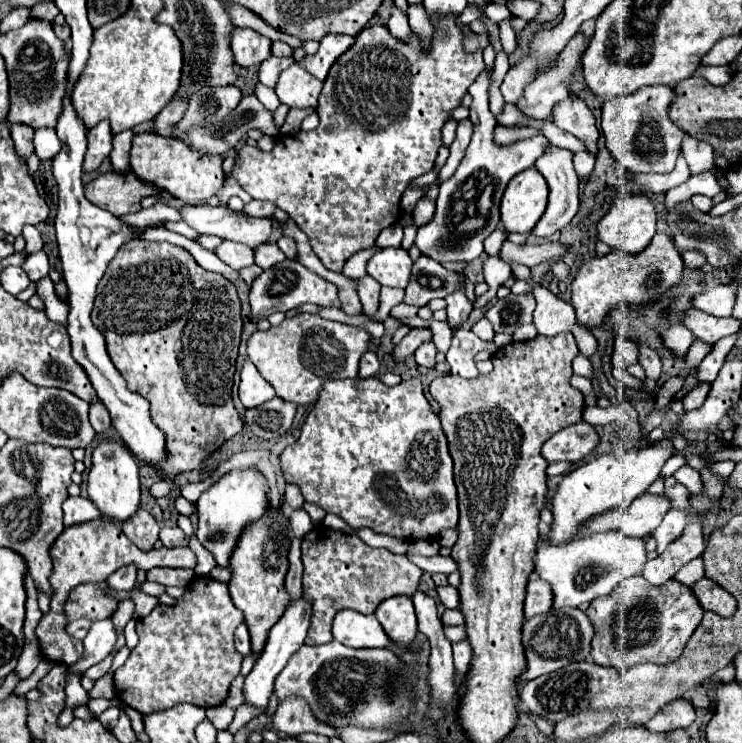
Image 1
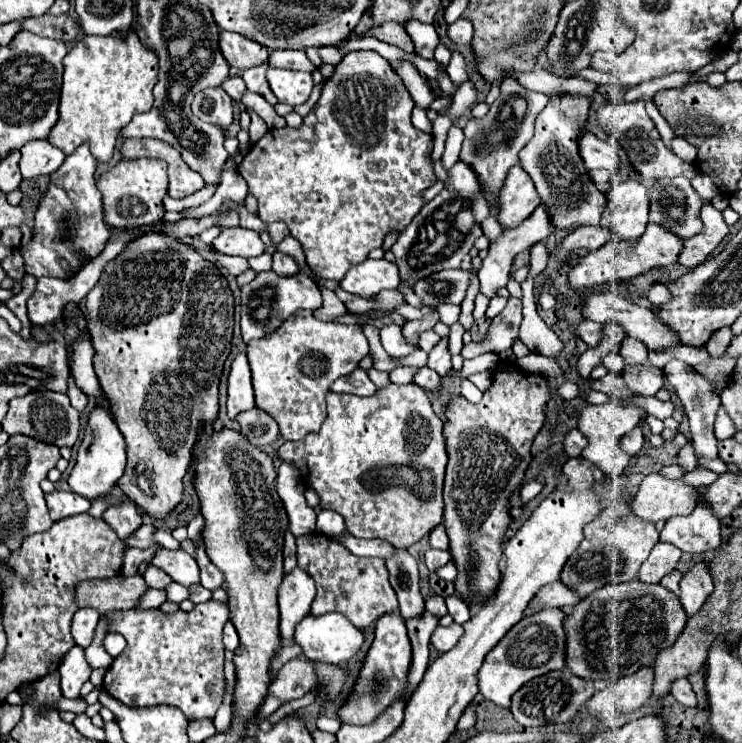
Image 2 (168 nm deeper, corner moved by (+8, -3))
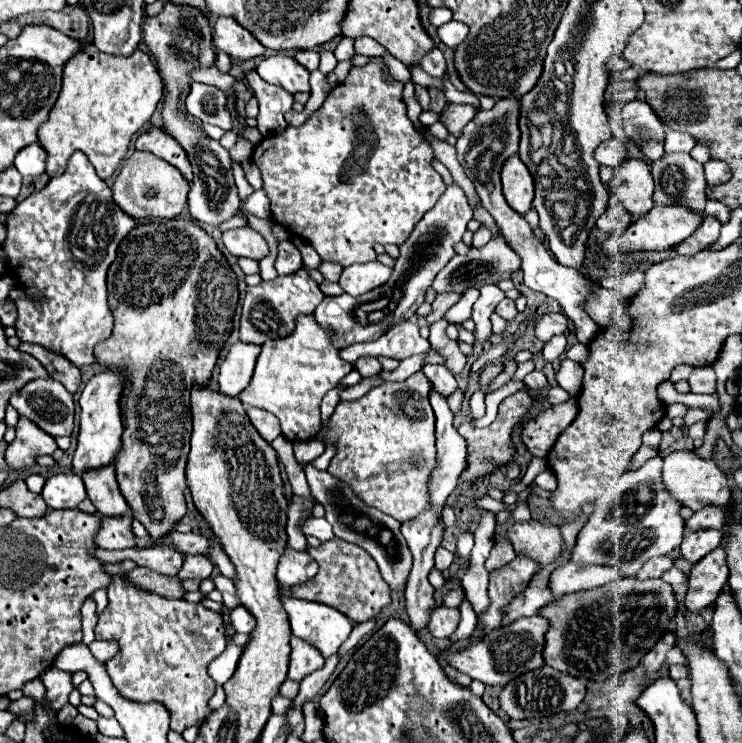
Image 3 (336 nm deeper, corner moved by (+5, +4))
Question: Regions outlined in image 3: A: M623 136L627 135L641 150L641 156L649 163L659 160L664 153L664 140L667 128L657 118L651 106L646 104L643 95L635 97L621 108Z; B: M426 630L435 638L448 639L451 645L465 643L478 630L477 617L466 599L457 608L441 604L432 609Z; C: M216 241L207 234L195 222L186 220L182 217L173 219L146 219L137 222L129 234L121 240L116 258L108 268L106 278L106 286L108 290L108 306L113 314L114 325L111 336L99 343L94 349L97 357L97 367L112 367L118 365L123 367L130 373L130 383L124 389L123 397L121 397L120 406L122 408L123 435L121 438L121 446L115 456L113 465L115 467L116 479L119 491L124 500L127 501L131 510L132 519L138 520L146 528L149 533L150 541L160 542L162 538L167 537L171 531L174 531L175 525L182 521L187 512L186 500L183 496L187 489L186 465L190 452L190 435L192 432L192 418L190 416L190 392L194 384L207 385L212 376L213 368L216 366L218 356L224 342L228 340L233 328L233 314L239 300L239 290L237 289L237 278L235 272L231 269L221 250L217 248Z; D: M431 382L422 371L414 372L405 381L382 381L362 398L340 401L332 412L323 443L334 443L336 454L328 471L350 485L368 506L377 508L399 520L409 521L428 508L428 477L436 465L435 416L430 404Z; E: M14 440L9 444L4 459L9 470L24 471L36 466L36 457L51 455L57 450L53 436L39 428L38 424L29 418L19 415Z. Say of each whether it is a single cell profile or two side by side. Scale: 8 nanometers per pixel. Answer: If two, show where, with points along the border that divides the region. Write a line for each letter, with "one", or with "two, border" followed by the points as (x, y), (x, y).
A: one
B: two, border (459, 607), (458, 624), (448, 639)
C: one
D: one
E: one

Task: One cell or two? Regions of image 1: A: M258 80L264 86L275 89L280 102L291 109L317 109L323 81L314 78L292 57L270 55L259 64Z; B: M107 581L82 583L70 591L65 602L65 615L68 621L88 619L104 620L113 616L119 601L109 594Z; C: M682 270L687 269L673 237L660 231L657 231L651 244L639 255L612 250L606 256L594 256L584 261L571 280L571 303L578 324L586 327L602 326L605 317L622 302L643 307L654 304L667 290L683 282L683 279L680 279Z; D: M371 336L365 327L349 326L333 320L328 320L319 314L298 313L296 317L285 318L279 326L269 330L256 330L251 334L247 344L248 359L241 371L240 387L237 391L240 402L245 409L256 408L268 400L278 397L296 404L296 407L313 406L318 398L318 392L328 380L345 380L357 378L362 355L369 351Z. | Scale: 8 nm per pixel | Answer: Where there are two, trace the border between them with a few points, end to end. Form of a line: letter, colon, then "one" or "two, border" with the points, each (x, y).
A: two, border (294, 62), (279, 75), (274, 86), (275, 88)
B: one
C: one
D: two, border (248, 359), (271, 386), (275, 396)

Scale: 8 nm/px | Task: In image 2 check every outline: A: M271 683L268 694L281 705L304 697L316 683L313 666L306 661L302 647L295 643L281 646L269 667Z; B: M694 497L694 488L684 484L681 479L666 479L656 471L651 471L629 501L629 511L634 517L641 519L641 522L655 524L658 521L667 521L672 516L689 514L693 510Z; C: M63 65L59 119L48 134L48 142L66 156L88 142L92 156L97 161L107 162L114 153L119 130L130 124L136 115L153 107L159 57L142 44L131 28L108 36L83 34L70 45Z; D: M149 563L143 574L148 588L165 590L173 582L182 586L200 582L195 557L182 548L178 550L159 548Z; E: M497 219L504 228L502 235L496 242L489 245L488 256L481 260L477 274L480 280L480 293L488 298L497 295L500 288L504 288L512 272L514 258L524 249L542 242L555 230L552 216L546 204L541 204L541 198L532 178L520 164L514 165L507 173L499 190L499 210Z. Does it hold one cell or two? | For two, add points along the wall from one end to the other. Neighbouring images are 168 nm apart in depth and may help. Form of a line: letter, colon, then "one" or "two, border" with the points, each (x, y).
A: two, border (304, 658), (291, 659), (273, 677), (273, 680)
B: one
C: one
D: two, border (150, 564), (162, 569), (173, 581)
E: two, border (541, 204), (515, 227), (504, 228)

